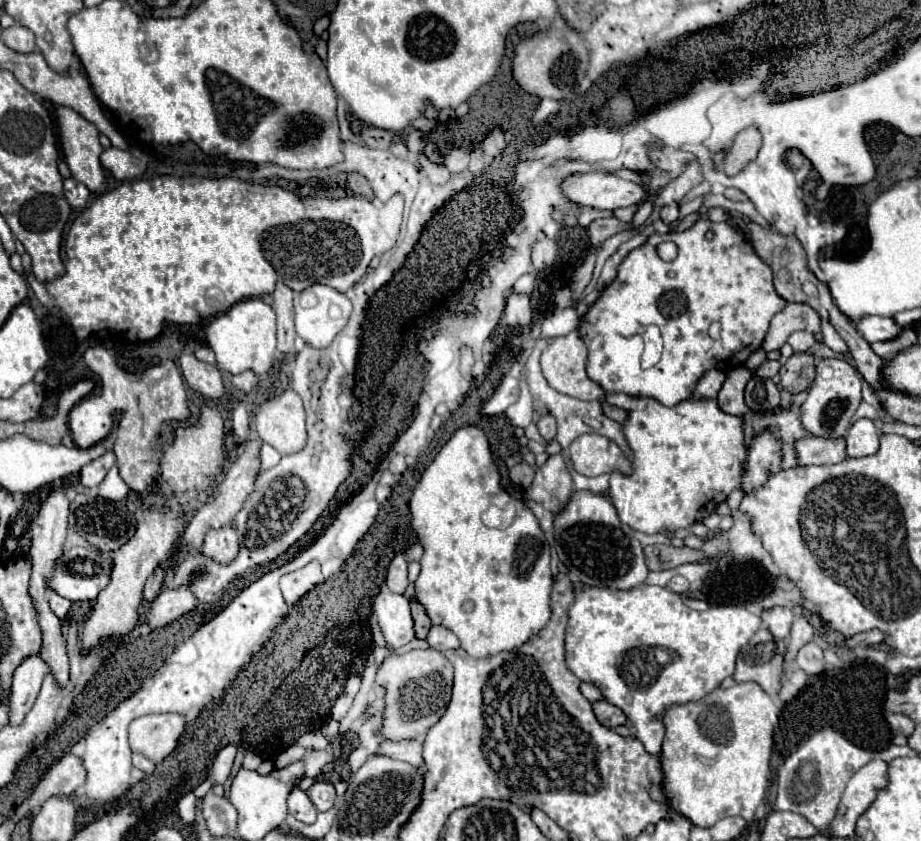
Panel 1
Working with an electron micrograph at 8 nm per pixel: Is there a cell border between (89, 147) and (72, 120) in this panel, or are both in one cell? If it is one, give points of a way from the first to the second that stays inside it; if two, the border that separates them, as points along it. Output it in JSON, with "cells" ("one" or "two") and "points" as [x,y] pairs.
{"cells":"one","points":[[84,126]]}

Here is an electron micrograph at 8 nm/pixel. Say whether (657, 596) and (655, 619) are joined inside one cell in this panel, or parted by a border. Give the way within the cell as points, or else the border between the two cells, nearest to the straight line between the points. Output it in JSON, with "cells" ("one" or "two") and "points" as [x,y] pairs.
{"cells":"one","points":[[663,608]]}

